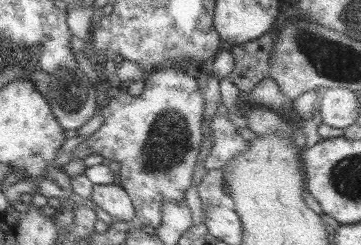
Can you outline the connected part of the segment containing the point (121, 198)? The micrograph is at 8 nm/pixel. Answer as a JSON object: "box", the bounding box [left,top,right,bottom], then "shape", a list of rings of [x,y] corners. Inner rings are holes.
{"box":[90,185,136,222],"shape":[[[93,185],[90,190],[90,201],[111,216],[114,222],[136,220],[130,198],[116,185]]]}

